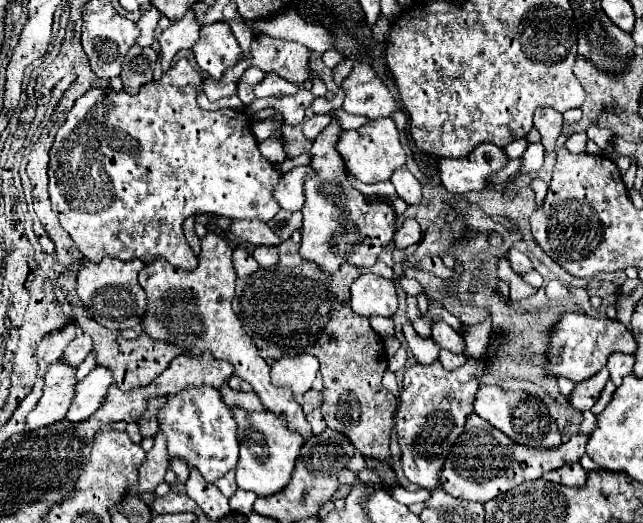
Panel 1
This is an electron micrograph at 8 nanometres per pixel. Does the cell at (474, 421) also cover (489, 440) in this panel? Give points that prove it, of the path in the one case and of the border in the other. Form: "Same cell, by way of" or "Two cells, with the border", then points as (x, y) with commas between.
Same cell, by way of (480, 431)

